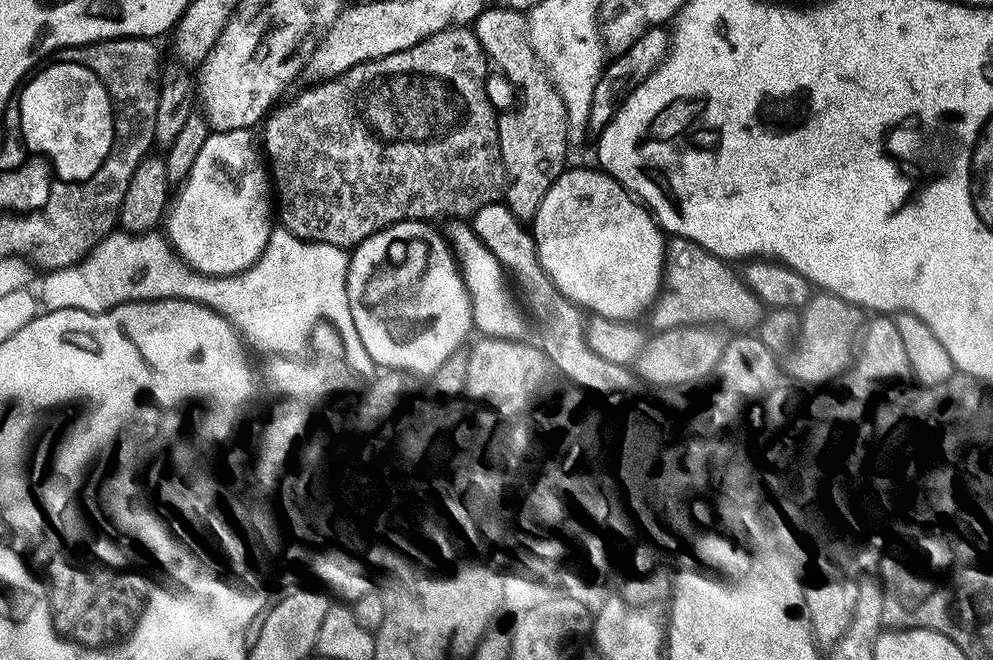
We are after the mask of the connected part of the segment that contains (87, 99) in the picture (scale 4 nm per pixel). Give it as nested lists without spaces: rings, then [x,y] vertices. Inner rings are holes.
[[[59,60],[48,63],[23,85],[19,93],[20,136],[31,153],[46,150],[62,176],[84,178],[98,166],[110,144],[107,95],[84,68],[64,66]]]

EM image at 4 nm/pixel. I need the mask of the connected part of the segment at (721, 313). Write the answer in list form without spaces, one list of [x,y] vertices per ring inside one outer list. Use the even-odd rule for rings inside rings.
[[[672,236],[664,249],[662,287],[650,309],[653,329],[661,332],[687,324],[729,324],[740,328],[736,330],[755,329],[762,315],[760,300],[728,268],[731,267],[719,256],[691,244],[686,238]]]

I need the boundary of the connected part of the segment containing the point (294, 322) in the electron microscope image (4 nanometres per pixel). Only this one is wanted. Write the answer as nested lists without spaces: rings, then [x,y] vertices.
[[[283,226],[273,227],[268,235],[264,252],[244,272],[233,276],[204,276],[189,268],[183,260],[167,251],[159,252],[148,244],[136,244],[132,248],[132,272],[120,272],[120,240],[116,234],[109,234],[84,257],[83,260],[68,268],[57,268],[49,271],[48,276],[40,284],[38,304],[43,311],[66,310],[77,308],[87,312],[105,312],[135,300],[189,300],[198,302],[210,310],[214,310],[222,318],[226,318],[236,327],[236,331],[253,349],[261,348],[268,354],[296,354],[304,343],[312,340],[312,329],[321,322],[327,322],[340,338],[340,348],[348,359],[348,364],[356,372],[373,371],[374,365],[370,354],[366,354],[366,346],[362,346],[362,338],[358,338],[358,330],[354,330],[354,318],[350,318],[350,302],[346,298],[346,274],[348,273],[349,253],[343,248],[335,248],[329,244],[319,244],[309,240],[299,240]]]

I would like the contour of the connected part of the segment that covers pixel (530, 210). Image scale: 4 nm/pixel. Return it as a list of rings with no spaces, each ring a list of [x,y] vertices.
[[[485,7],[474,21],[474,31],[478,42],[484,47],[485,56],[494,65],[495,71],[497,68],[512,83],[512,88],[516,91],[516,109],[513,112],[501,111],[496,121],[498,146],[504,167],[502,200],[519,221],[528,222],[536,215],[538,206],[550,190],[550,186],[566,168],[564,154],[570,150],[567,138],[566,106],[563,105],[558,90],[531,48],[525,13],[516,12],[513,8]]]

